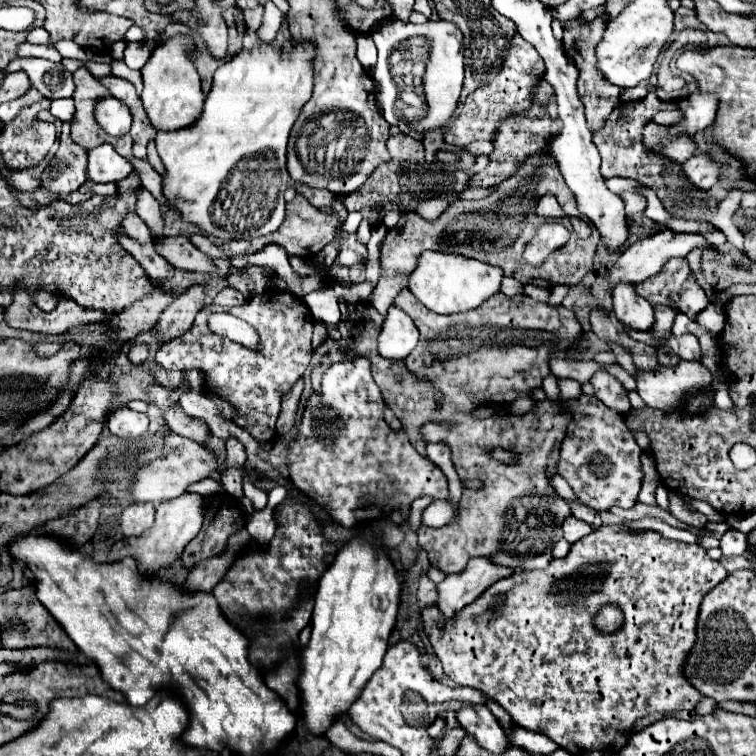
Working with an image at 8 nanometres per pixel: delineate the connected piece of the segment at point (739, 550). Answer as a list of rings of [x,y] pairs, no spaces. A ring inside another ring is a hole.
[[[728,529],[720,537],[720,549],[722,549],[724,557],[742,555],[746,551],[746,535],[740,533],[740,531],[736,531],[736,529]]]

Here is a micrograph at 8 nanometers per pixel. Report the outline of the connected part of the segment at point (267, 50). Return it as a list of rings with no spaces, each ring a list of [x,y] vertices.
[[[290,39],[284,45],[274,45],[272,41],[256,41],[252,49],[238,51],[234,57],[230,57],[230,61],[222,63],[216,69],[212,91],[206,95],[200,121],[196,121],[186,129],[157,131],[156,149],[160,153],[160,159],[166,165],[166,177],[162,179],[164,195],[172,199],[172,205],[182,213],[186,221],[202,227],[208,235],[214,235],[220,239],[250,239],[250,237],[266,235],[278,229],[284,217],[282,197],[288,187],[288,181],[282,181],[282,185],[278,185],[278,181],[282,179],[278,165],[280,163],[284,165],[290,129],[298,119],[304,103],[312,97],[316,51],[318,49],[310,39],[302,39],[302,41]]]

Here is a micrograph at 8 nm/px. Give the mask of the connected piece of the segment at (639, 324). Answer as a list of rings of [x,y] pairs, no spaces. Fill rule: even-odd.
[[[618,283],[612,289],[613,312],[615,316],[634,329],[646,331],[654,323],[654,310],[649,301],[636,293],[632,283]]]

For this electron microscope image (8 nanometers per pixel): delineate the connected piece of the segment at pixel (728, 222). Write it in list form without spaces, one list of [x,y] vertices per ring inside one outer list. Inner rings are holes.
[[[733,189],[728,192],[728,197],[724,201],[720,201],[714,217],[710,223],[714,223],[718,229],[724,231],[724,235],[728,237],[728,241],[740,249],[744,253],[744,239],[742,239],[742,233],[736,229],[734,221],[732,221],[732,213],[740,207],[740,199],[742,199],[743,192],[740,189]]]

